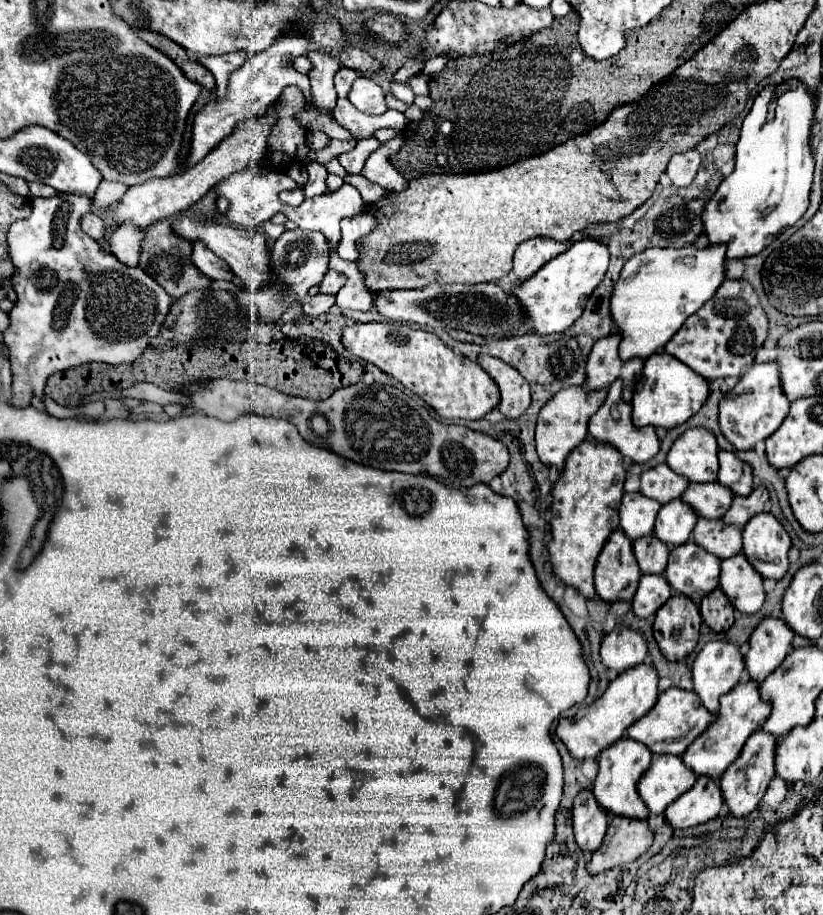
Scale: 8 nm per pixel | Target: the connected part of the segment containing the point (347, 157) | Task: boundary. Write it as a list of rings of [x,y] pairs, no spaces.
[[[372,137],[368,141],[358,141],[356,147],[348,153],[342,153],[338,159],[340,159],[340,165],[346,169],[346,173],[360,173],[364,169],[364,163],[366,159],[380,147],[380,143]]]

